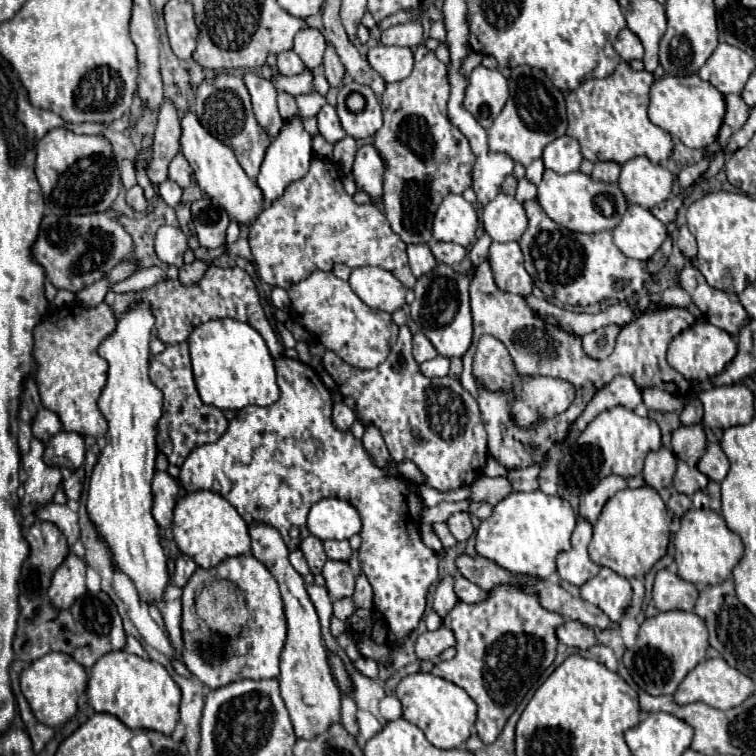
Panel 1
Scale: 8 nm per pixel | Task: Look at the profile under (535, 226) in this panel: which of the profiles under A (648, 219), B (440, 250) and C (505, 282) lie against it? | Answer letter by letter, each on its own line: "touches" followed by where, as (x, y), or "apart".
A: touches (622, 251)
B: apart
C: touches (523, 263)

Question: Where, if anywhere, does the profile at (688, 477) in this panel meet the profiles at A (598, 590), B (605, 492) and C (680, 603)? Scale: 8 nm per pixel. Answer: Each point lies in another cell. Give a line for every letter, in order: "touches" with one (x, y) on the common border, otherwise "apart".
A: apart
B: apart
C: apart

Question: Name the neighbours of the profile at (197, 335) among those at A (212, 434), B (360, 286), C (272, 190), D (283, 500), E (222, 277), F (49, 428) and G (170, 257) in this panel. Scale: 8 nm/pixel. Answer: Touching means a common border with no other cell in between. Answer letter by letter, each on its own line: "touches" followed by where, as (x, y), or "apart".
A: touches (195, 381)
B: apart
C: apart
D: touches (278, 389)
E: touches (240, 321)
F: apart
G: apart

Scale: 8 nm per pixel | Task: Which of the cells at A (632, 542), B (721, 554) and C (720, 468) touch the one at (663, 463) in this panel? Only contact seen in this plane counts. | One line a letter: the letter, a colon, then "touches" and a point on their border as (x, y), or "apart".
A: touches (652, 487)
B: apart
C: apart

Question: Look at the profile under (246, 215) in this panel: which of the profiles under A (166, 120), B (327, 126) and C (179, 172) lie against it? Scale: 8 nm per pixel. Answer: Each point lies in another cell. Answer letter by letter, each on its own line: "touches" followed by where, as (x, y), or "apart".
A: touches (181, 132)
B: apart
C: touches (188, 163)

